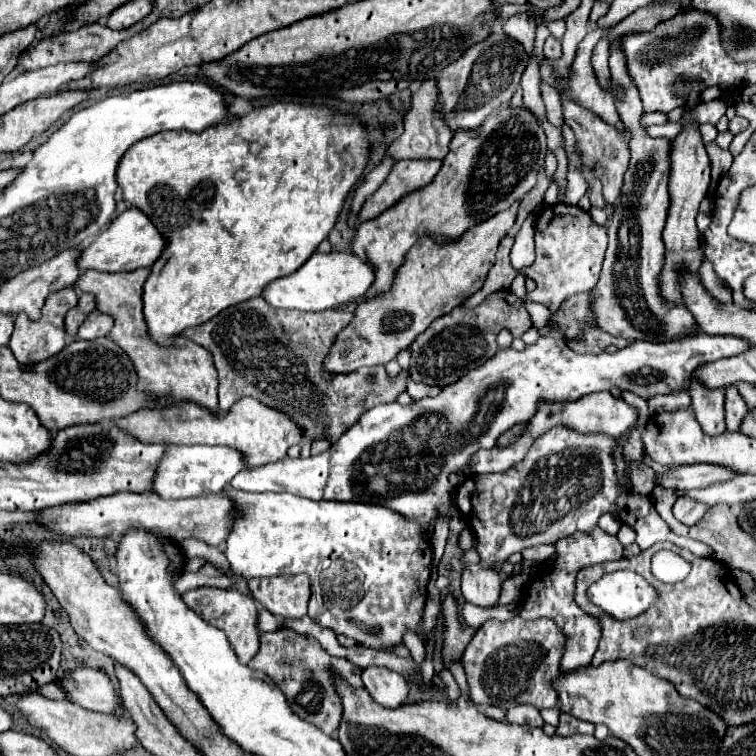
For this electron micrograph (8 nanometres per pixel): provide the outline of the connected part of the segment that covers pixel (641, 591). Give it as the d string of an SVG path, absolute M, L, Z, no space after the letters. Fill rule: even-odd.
M617 570L601 576L591 588L589 598L617 620L633 618L657 602L657 590L631 570Z

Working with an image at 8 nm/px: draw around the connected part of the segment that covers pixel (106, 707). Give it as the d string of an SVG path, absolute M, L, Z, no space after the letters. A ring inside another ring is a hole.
M77 668L65 676L63 688L67 692L67 698L87 710L113 714L119 706L123 706L109 676L101 670Z

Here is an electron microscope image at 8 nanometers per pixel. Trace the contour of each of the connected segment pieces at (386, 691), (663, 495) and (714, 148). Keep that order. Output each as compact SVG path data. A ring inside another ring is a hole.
M369 666L361 674L365 690L373 696L373 700L385 708L397 708L407 702L407 680L389 670L389 668L379 668L379 666Z
M655 486L655 490L651 492L651 498L653 498L653 506L655 510L659 512L659 516L667 522L667 524L677 524L671 508L677 500L677 492L675 490L667 490L667 488L661 488L661 486Z
M715 141L705 147L710 159L711 176L713 176L713 178L723 176L723 174L730 169L733 162L731 152L729 152L729 150L721 150Z

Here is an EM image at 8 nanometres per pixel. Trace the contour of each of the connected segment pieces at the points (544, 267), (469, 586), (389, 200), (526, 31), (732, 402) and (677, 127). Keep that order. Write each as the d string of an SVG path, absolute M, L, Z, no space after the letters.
M545 206L537 216L534 224L535 262L523 268L523 274L537 282L534 291L528 292L526 299L545 304L551 312L555 312L561 302L577 292L593 290L597 284L603 254L607 250L607 230L605 226L597 226L589 212L579 206Z
M469 564L463 568L461 592L463 598L481 608L493 608L501 594L499 570L489 570L481 564Z
M401 160L393 166L393 172L385 184L363 204L359 220L373 220L387 208L395 206L403 196L421 190L431 184L441 168L439 160Z
M515 14L503 24L505 34L517 40L525 48L529 58L535 58L535 28L537 18L533 18L531 14Z
M729 386L725 390L725 414L727 414L725 422L727 422L727 430L731 430L731 432L739 430L739 424L741 424L741 420L743 420L743 416L747 412L749 412L749 408L747 408L745 400L739 396L737 388Z
M666 122L665 124L647 127L646 131L651 137L665 137L673 140L682 131L682 125L678 122Z

